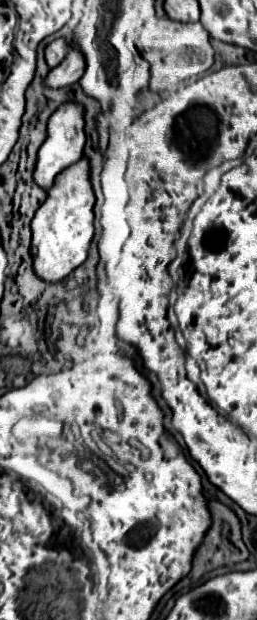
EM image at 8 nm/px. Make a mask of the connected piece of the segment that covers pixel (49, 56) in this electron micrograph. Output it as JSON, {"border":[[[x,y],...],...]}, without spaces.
{"border":[[[57,38],[57,40],[53,40],[53,42],[45,48],[45,60],[47,60],[49,68],[59,66],[65,56],[67,56],[67,40],[65,40],[65,38]]]}

